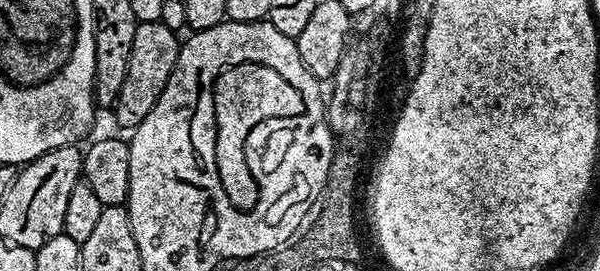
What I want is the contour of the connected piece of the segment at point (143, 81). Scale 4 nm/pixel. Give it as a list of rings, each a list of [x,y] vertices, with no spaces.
[[[161,21],[140,22],[136,25],[133,32],[133,52],[129,56],[129,72],[113,107],[115,118],[121,125],[128,128],[139,126],[141,120],[149,116],[153,104],[157,104],[179,58],[181,42],[175,38],[178,38],[176,31],[165,28]]]

